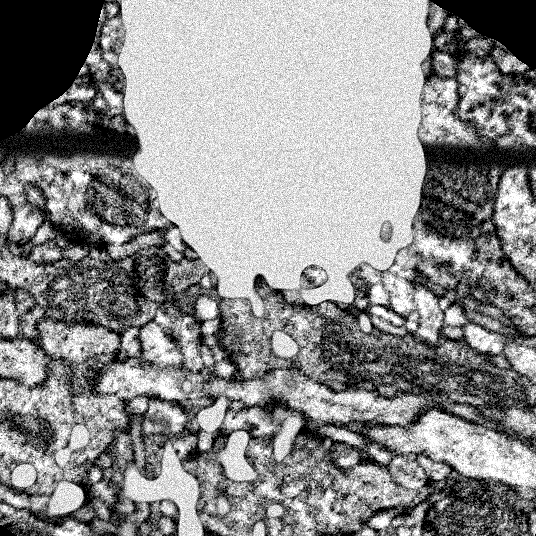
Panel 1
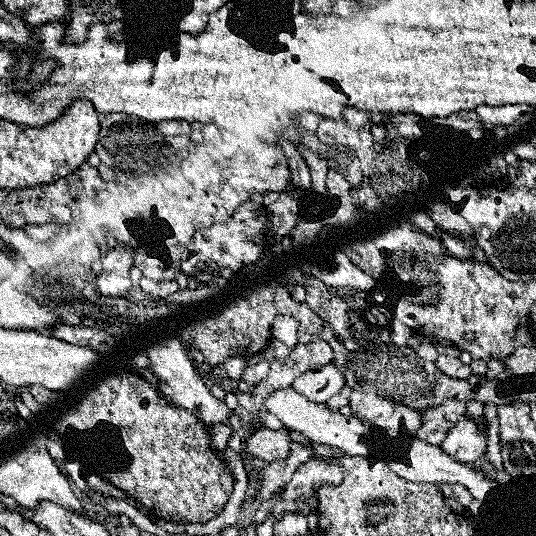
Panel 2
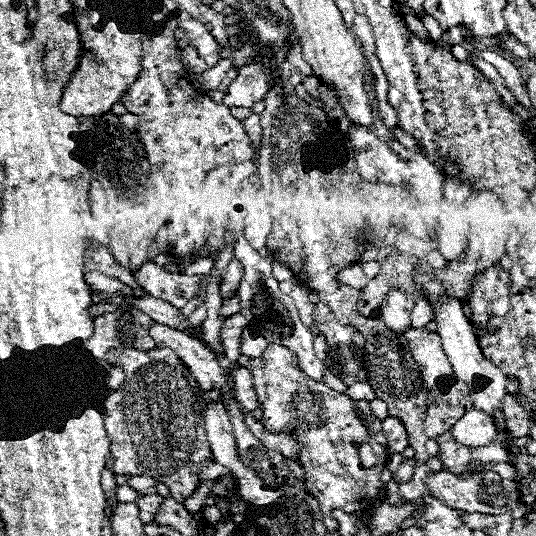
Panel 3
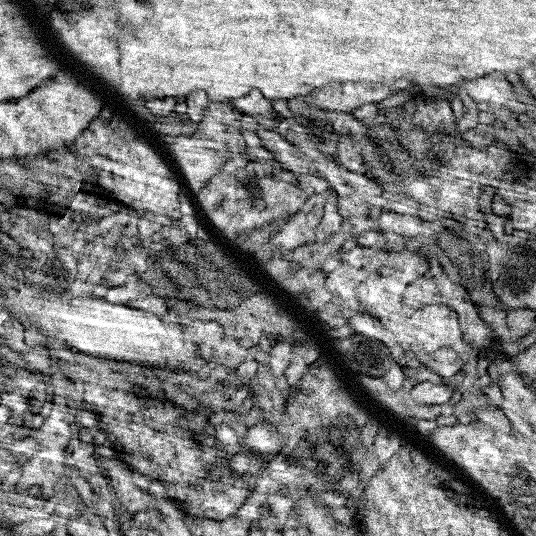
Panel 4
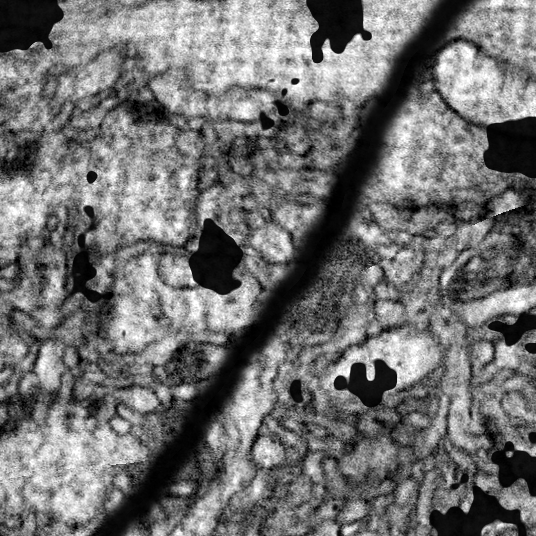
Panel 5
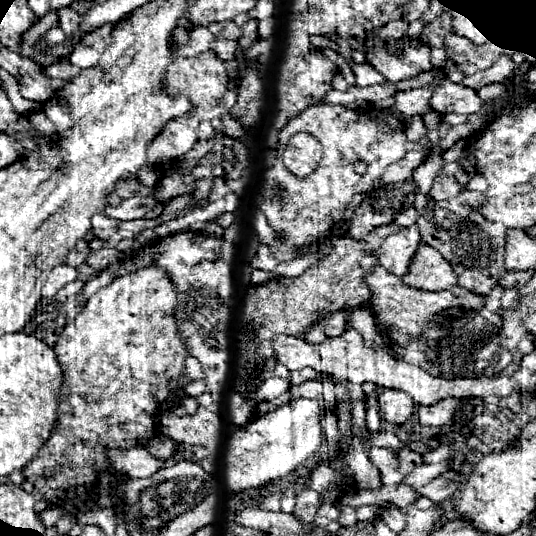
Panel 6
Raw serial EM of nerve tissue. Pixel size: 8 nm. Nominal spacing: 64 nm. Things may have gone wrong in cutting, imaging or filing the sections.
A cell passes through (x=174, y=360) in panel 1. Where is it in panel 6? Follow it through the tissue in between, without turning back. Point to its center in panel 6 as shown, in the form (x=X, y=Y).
(x=396, y=253)

